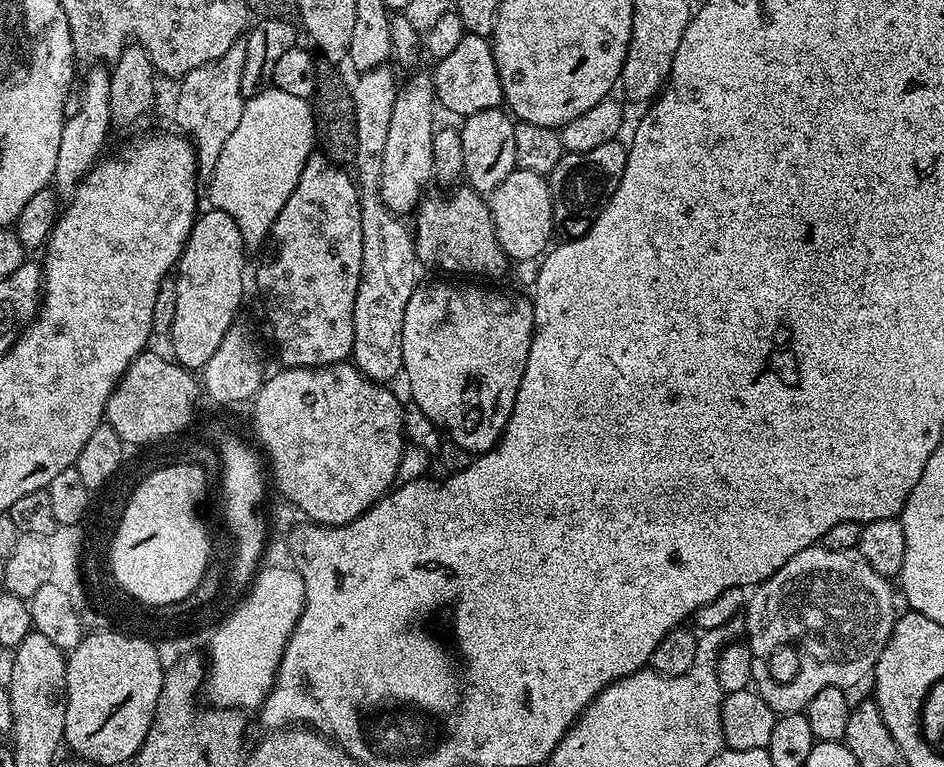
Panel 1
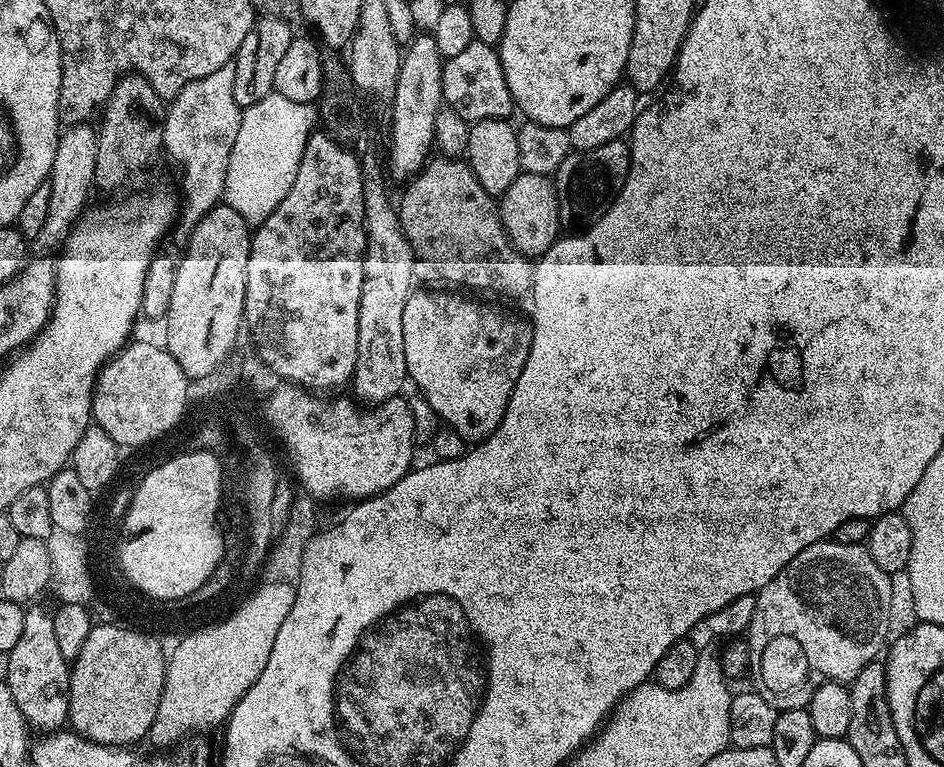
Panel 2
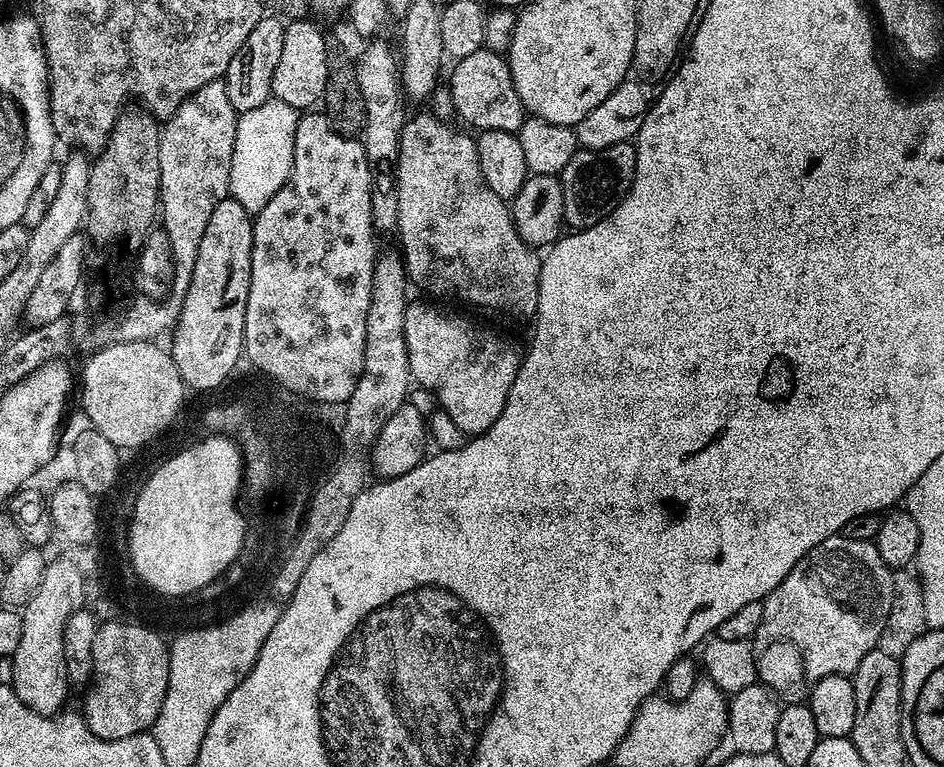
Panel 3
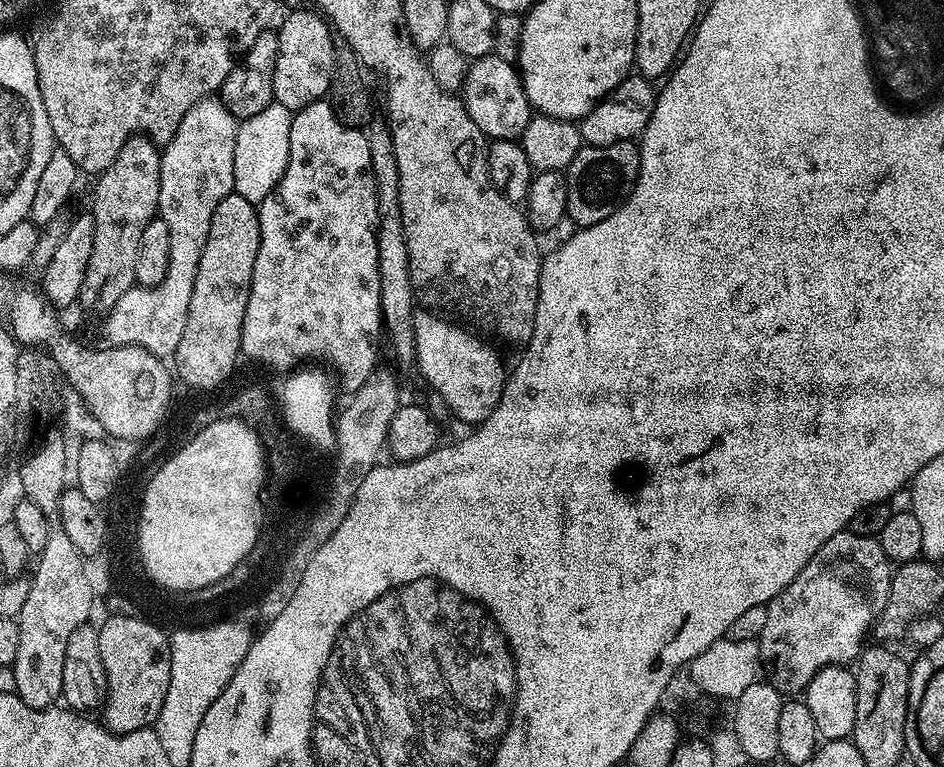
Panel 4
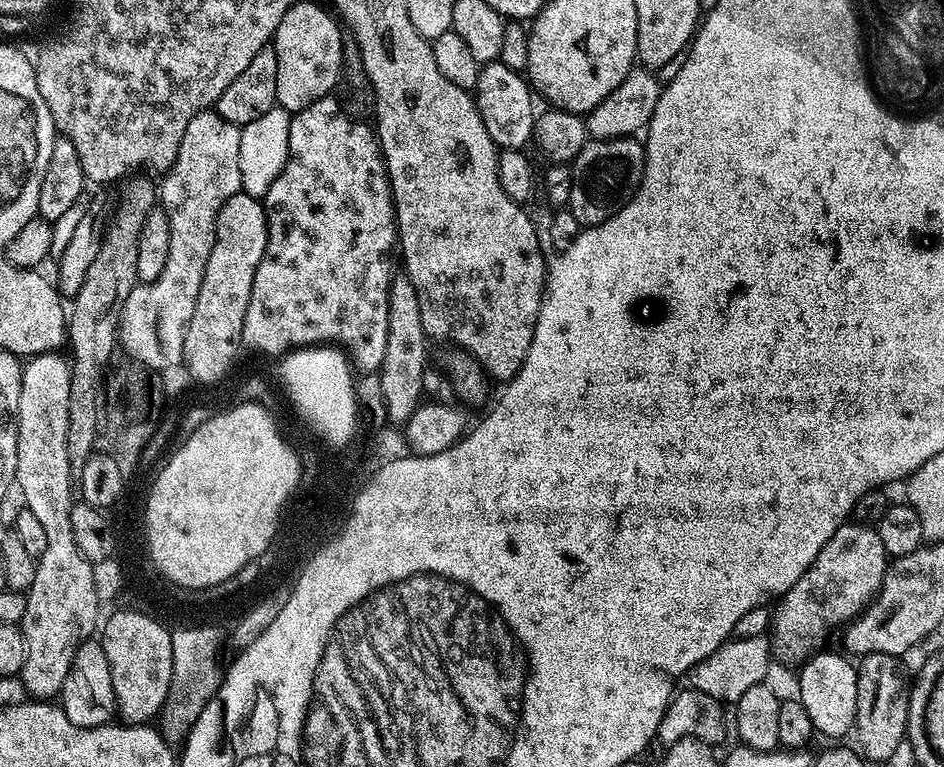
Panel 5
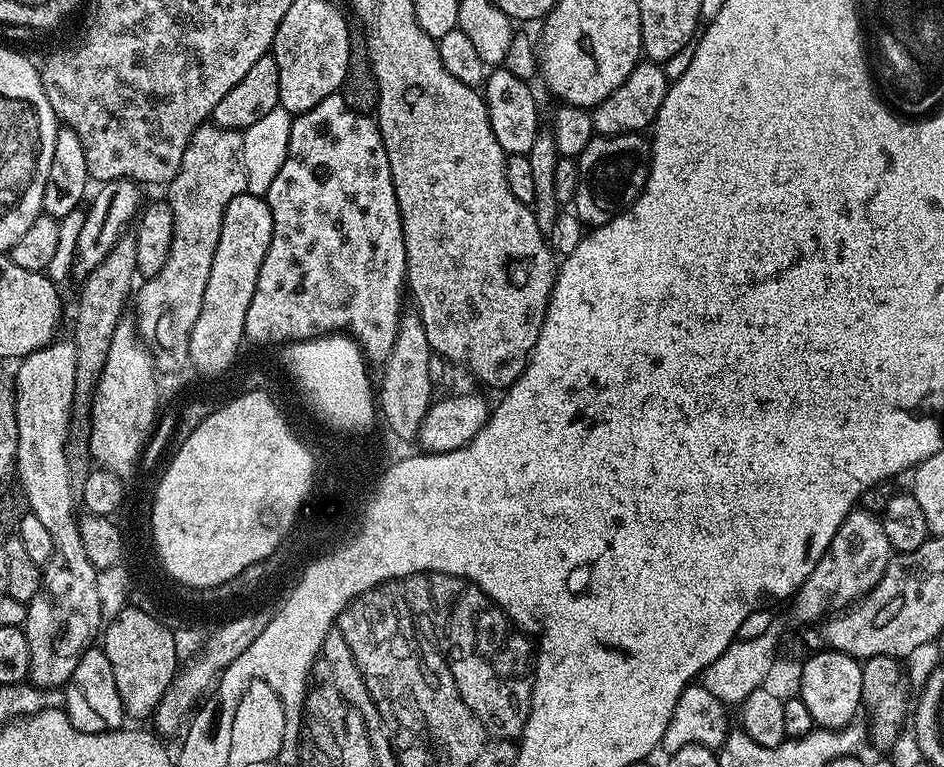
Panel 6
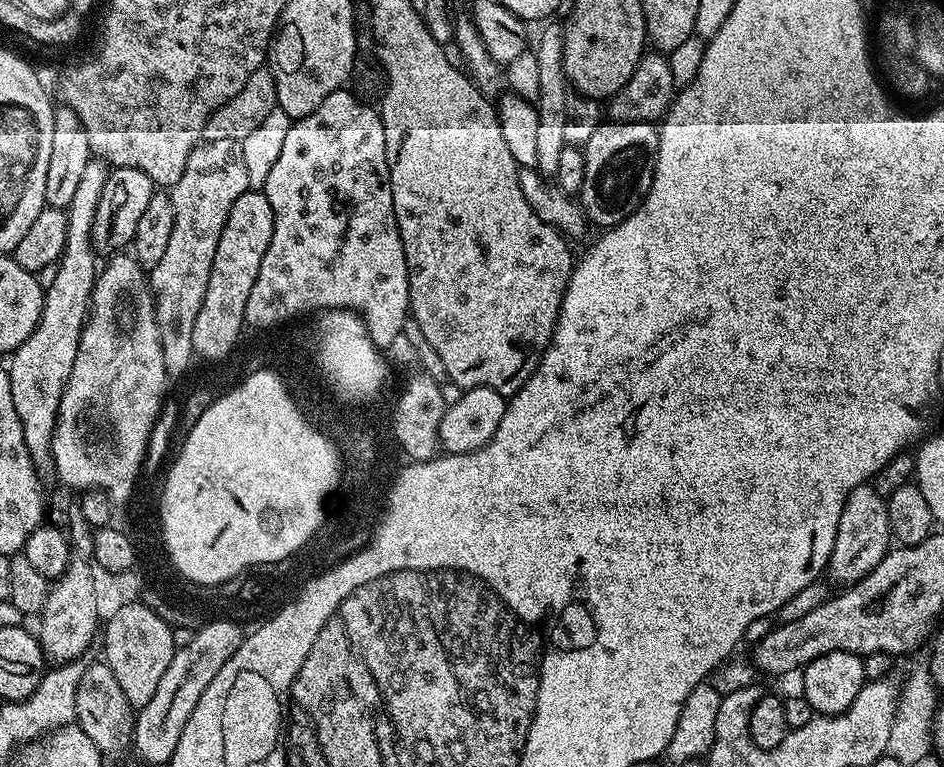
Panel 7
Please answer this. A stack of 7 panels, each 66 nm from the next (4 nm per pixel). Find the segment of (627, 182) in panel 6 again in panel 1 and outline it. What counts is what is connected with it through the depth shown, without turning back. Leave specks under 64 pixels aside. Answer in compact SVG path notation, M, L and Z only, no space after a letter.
M619 139L606 142L602 146L597 146L594 150L585 152L565 152L564 156L554 166L554 170L549 172L546 179L548 189L552 195L552 223L557 229L560 228L568 238L584 236L589 230L592 223L598 218L598 214L604 209L604 205L618 190L618 182L622 182L622 170L626 170L628 161L627 147Z

